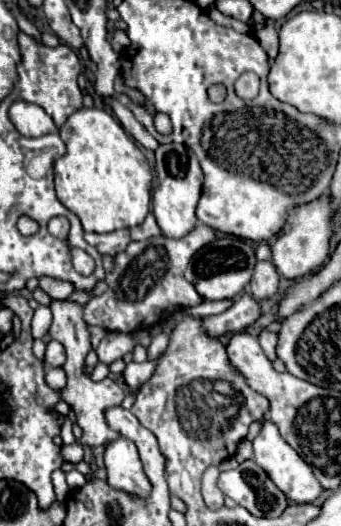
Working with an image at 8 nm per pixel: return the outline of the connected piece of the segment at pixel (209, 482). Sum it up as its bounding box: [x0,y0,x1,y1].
[203,466,223,510]

